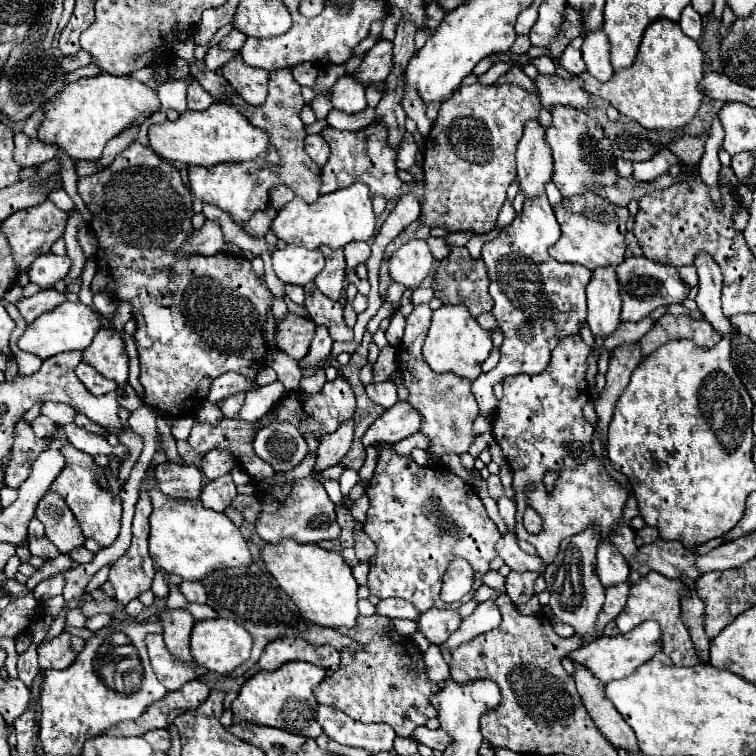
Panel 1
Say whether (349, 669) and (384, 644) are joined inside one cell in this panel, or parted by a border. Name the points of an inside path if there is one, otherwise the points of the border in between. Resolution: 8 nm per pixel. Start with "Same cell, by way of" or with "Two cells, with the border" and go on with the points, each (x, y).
Same cell, by way of (357, 663), (376, 661)

